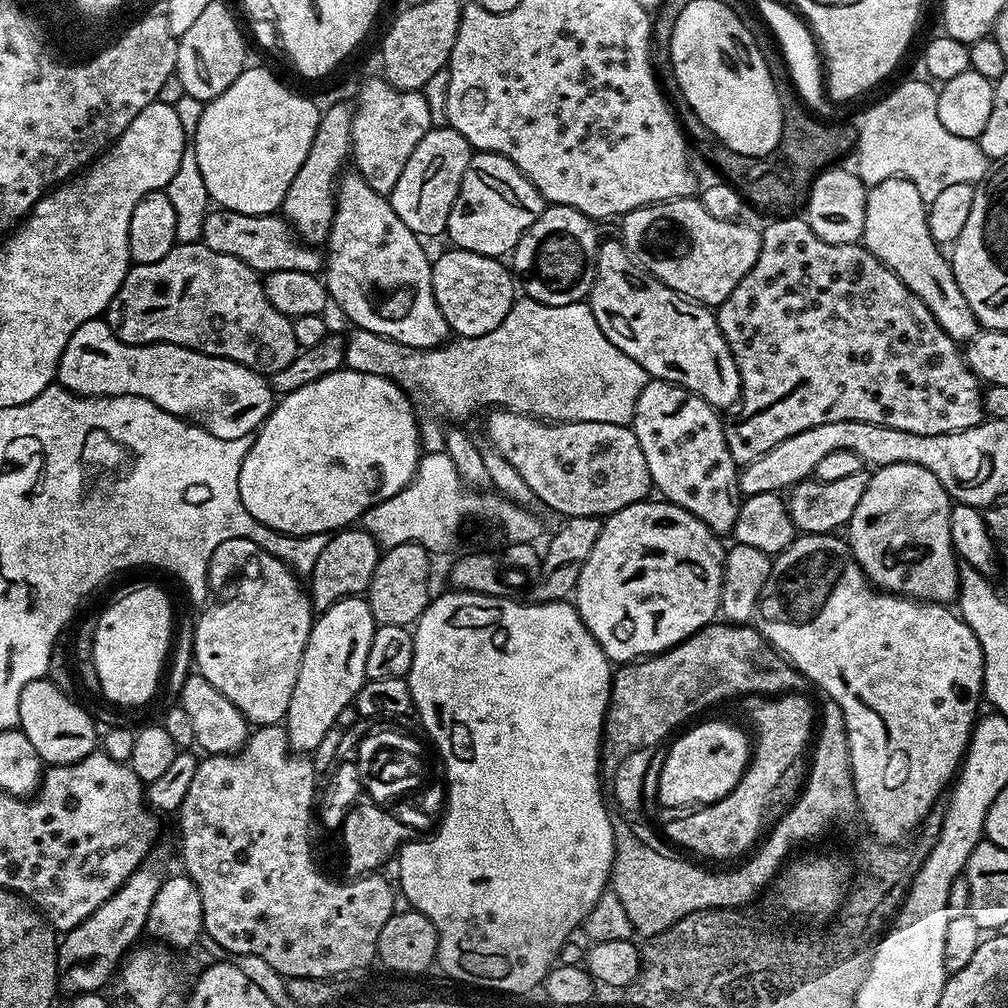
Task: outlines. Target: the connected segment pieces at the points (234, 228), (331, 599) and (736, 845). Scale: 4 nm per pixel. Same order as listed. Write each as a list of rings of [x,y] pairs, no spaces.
[[[212,210],[204,217],[204,234],[202,242],[210,246],[210,250],[218,250],[218,254],[230,254],[246,266],[250,266],[258,274],[277,272],[278,270],[302,270],[319,273],[323,269],[325,257],[319,247],[305,244],[283,215],[273,214],[238,214]]]
[[[349,526],[331,533],[325,540],[328,541],[319,545],[314,570],[306,580],[306,591],[312,602],[313,613],[316,614],[334,606],[334,602],[342,598],[367,593],[382,555],[376,539],[360,526]]]
[[[804,694],[755,695],[743,701],[744,716],[752,720],[753,726],[756,727],[748,767],[744,769],[742,778],[736,783],[734,790],[730,790],[730,794],[715,800],[713,804],[689,811],[692,812],[689,816],[676,814],[673,815],[676,816],[673,820],[665,822],[665,834],[678,847],[685,848],[688,852],[697,852],[700,856],[709,856],[712,860],[728,860],[731,856],[740,855],[743,857],[753,847],[755,838],[761,837],[762,832],[759,830],[762,816],[768,808],[772,791],[779,786],[780,779],[791,770],[792,763],[803,754],[804,747],[806,752],[813,739],[814,712],[812,716],[812,704],[808,698]]]

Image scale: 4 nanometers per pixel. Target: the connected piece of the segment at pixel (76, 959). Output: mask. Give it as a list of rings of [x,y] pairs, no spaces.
[[[152,862],[141,864],[109,900],[102,902],[102,906],[98,906],[98,910],[86,918],[86,922],[63,933],[56,949],[56,978],[61,993],[101,991],[100,987],[111,978],[112,971],[116,968],[116,972],[121,967],[126,953],[136,944],[134,942],[140,932],[142,936],[147,929],[150,902],[154,902],[154,894],[158,894],[161,879],[162,873]]]

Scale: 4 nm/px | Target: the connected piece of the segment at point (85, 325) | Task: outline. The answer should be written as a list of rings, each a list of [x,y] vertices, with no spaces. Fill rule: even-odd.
[[[97,318],[82,322],[56,368],[59,387],[78,396],[137,396],[154,402],[163,412],[169,412],[189,421],[210,433],[214,438],[244,440],[259,429],[274,407],[272,385],[261,373],[221,356],[207,356],[177,344],[127,344],[119,340],[108,325],[107,319]]]

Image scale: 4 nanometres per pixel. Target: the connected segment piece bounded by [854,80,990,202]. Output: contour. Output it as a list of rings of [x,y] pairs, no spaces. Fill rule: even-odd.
[[[908,80],[885,100],[880,100],[858,124],[854,171],[866,186],[901,176],[918,186],[925,202],[931,202],[946,186],[975,185],[990,172],[990,161],[975,139],[955,137],[938,116],[937,89],[931,83]]]

